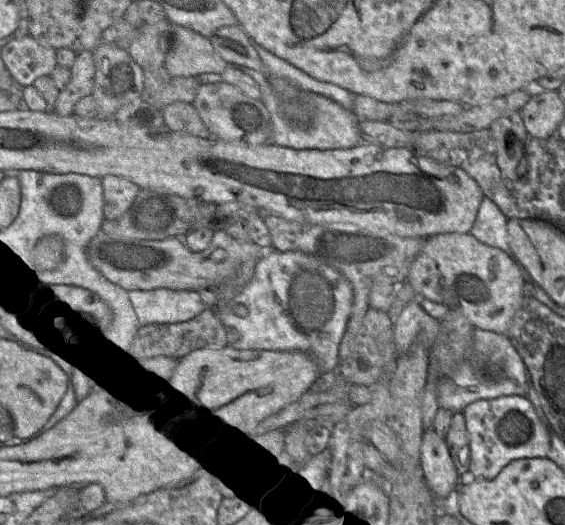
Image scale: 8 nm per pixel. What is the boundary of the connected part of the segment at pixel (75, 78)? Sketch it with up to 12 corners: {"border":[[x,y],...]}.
{"border":[[93,50],[78,53],[68,85],[51,111],[73,114],[77,102],[93,93]]}

